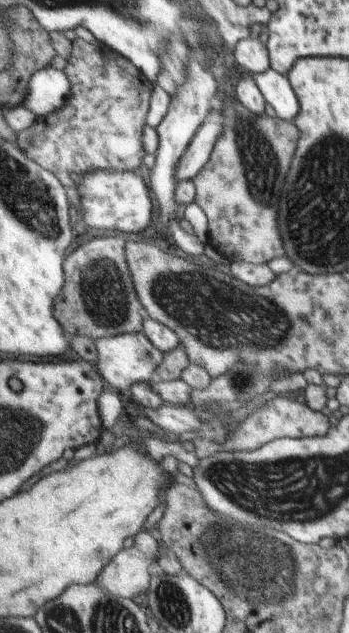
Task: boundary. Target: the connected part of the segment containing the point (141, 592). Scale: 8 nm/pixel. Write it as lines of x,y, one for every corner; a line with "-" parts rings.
141,531
135,536
134,545
128,549
122,550
113,560
110,565
106,565
106,569
102,569
102,573
97,577
97,585
104,593
112,593
112,595
120,595
120,597
132,598
139,595
139,597
146,597
152,585
152,567
158,561
158,555
162,553
162,541
158,537
156,541
155,535
150,532

